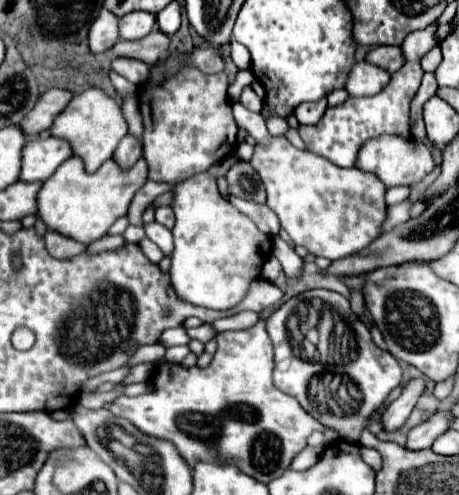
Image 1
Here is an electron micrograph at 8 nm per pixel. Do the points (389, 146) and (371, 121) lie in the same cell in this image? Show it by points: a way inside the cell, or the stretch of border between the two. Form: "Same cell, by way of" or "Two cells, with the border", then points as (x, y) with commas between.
Two cells, with the border (356, 166), (358, 153), (361, 151), (362, 145), (370, 139), (375, 139), (379, 136), (398, 136), (403, 140), (412, 139)

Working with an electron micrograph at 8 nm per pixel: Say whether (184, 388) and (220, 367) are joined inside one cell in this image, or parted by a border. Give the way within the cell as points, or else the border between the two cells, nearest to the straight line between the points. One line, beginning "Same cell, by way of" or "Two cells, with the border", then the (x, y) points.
Same cell, by way of (204, 383)

